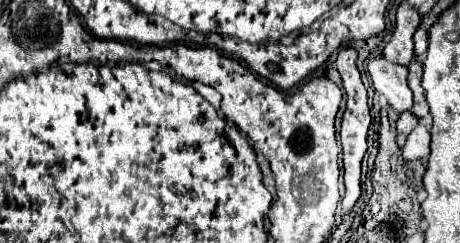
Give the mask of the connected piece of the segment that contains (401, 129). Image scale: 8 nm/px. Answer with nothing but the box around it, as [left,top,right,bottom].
[396,111,418,147]

